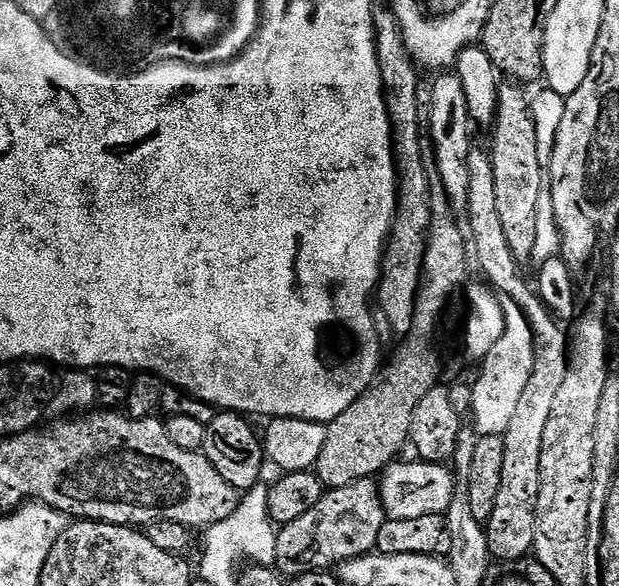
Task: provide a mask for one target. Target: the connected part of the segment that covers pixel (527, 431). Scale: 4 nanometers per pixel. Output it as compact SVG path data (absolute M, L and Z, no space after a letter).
M479 146L472 147L469 156L469 198L466 215L469 214L469 234L473 243L473 254L487 275L486 281L498 292L509 298L511 304L519 306L532 328L534 336L533 370L518 401L516 411L503 433L505 459L502 462L501 487L497 492L496 505L485 521L485 534L490 557L496 561L524 559L535 544L537 498L540 496L540 466L542 439L546 423L553 410L558 388L565 379L570 352L569 336L560 327L538 293L527 286L519 270L519 263L509 248L497 209L495 176L490 153Z

